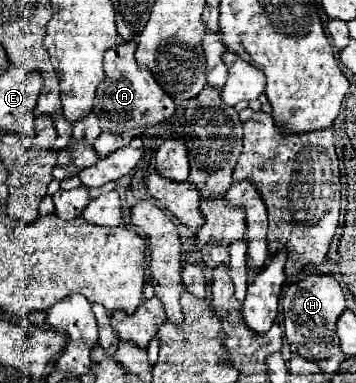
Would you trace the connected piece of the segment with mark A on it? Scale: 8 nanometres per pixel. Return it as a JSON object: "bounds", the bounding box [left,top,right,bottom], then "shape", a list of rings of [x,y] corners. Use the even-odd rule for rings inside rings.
{"bounds":[93,40,175,134],"shape":[[[133,40],[121,42],[121,44],[117,44],[117,46],[113,46],[105,52],[105,84],[99,86],[99,90],[95,94],[95,102],[93,102],[93,110],[99,114],[101,130],[109,130],[109,132],[115,132],[115,134],[125,134],[125,132],[131,132],[135,126],[149,126],[149,124],[167,120],[175,112],[173,98],[165,90],[161,90],[161,86],[155,82],[153,74],[151,74],[151,70],[145,70],[137,64],[133,52],[135,52],[135,42]]]}

